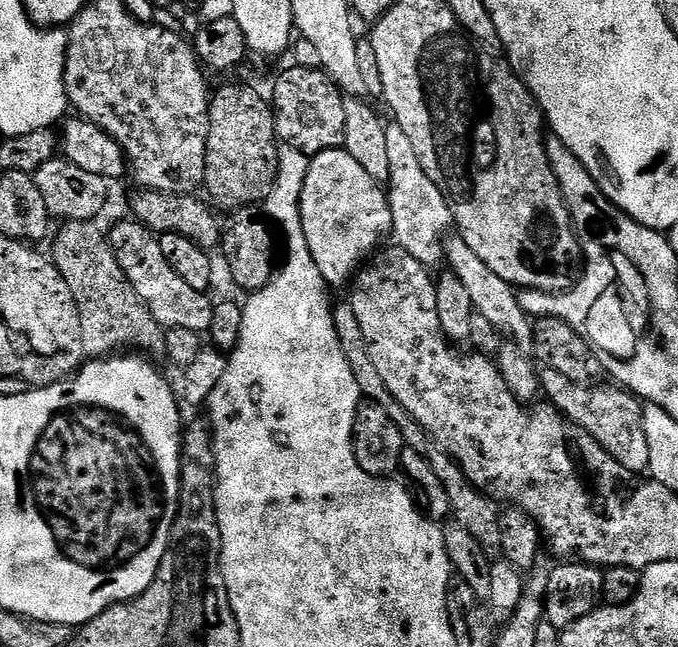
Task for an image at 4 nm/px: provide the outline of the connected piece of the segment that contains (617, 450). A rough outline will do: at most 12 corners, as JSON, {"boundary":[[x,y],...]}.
{"boundary":[[549,368],[543,395],[626,470],[648,472],[637,397]]}

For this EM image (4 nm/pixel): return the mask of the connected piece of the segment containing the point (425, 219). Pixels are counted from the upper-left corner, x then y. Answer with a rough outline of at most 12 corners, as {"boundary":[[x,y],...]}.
{"boundary":[[386,127],[395,243],[443,261],[452,207],[410,138]]}

